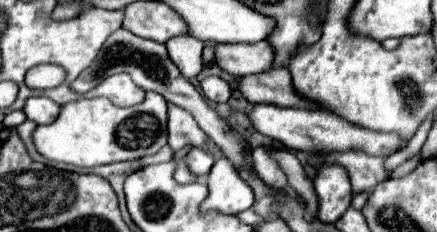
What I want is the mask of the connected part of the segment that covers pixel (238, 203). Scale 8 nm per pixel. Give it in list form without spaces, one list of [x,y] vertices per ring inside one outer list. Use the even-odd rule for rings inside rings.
[[[223,156],[209,172],[209,196],[201,204],[201,212],[219,212],[237,216],[253,206],[253,190],[235,172],[233,164]]]

